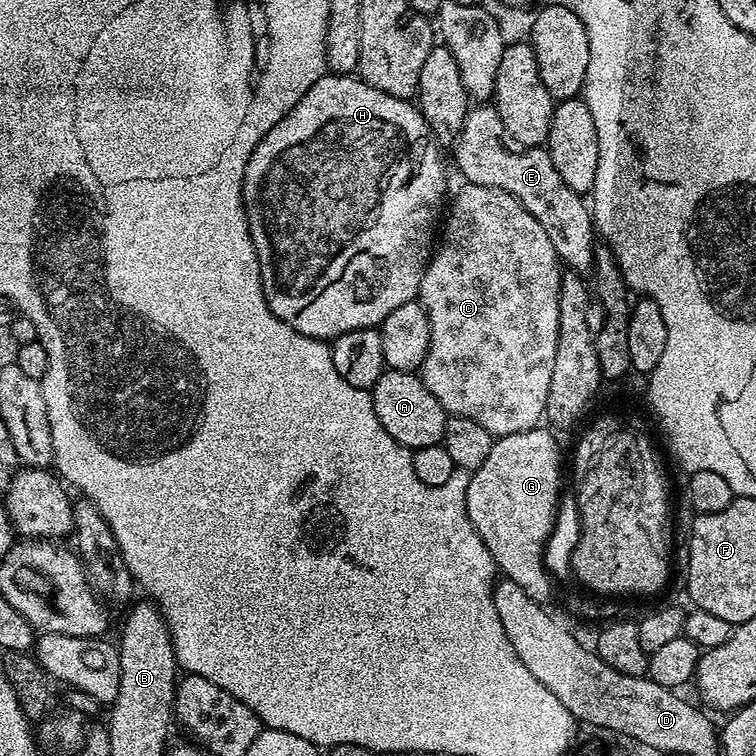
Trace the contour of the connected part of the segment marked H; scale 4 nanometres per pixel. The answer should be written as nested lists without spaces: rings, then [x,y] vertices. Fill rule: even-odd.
[[[325,74],[321,76],[318,82],[314,82],[314,86],[310,86],[310,90],[306,90],[304,97],[301,98],[301,100],[282,118],[282,122],[278,122],[278,126],[271,128],[271,130],[260,139],[258,146],[254,150],[254,154],[250,154],[250,162],[246,166],[244,185],[242,186],[244,214],[248,219],[250,238],[254,242],[256,257],[260,263],[260,284],[264,287],[264,297],[270,306],[270,310],[279,320],[286,322],[294,330],[298,330],[298,334],[309,336],[315,340],[331,342],[335,340],[337,336],[346,334],[350,330],[377,327],[389,314],[391,314],[391,312],[393,312],[393,310],[398,310],[398,306],[402,306],[406,302],[410,302],[419,297],[420,283],[424,277],[424,271],[428,268],[428,262],[432,259],[434,241],[438,236],[438,225],[442,220],[442,209],[446,204],[446,196],[444,200],[444,160],[440,157],[440,151],[442,151],[441,145],[433,139],[433,134],[431,130],[428,129],[428,124],[424,120],[424,115],[422,115],[419,107],[417,107],[412,100],[403,100],[402,98],[394,98],[390,94],[382,94],[382,90],[374,90],[374,86],[370,86],[365,80],[361,80],[352,74]]]

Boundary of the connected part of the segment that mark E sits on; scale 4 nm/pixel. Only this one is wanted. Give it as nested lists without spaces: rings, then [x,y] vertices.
[[[469,107],[468,117],[464,119],[460,135],[454,141],[456,164],[465,176],[463,179],[469,184],[506,190],[506,194],[513,196],[523,208],[534,214],[534,218],[538,218],[538,222],[546,225],[556,253],[560,255],[561,265],[587,277],[596,263],[598,247],[591,207],[583,195],[564,183],[554,168],[547,147],[517,150],[506,143],[503,130],[495,107]]]

